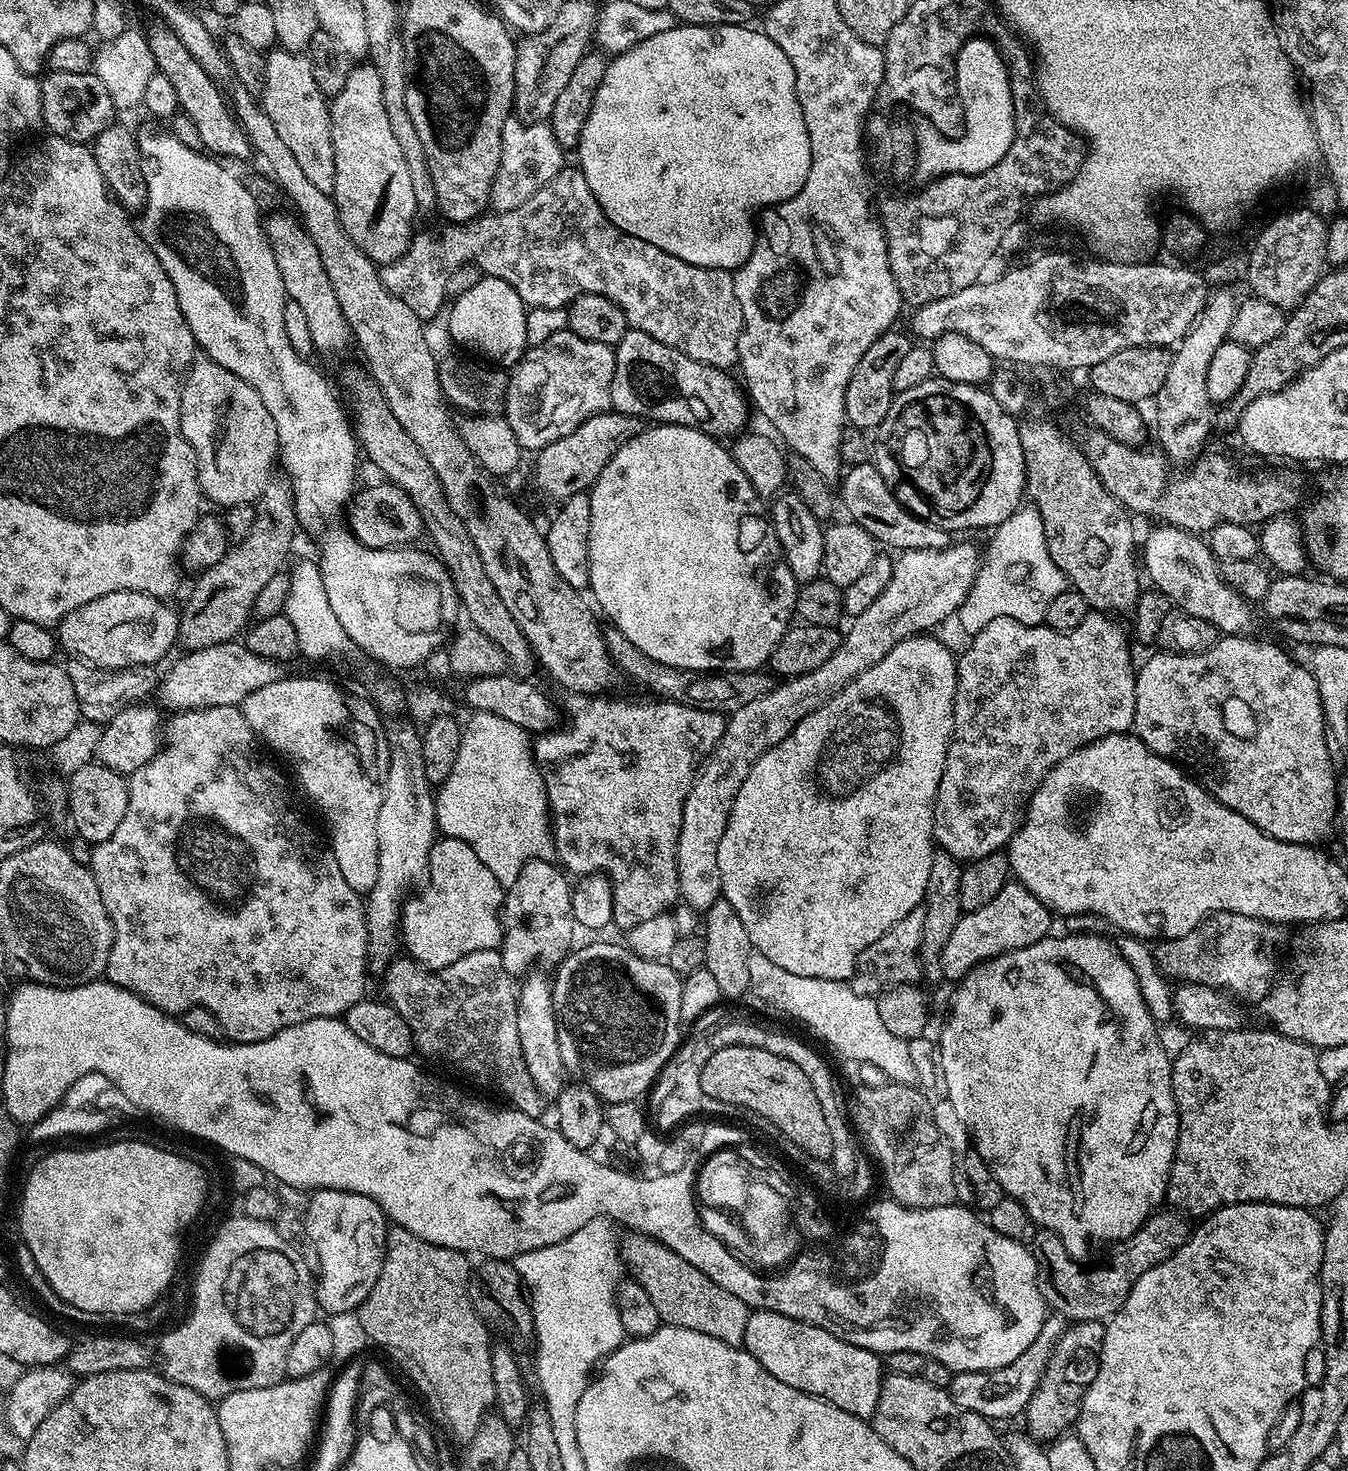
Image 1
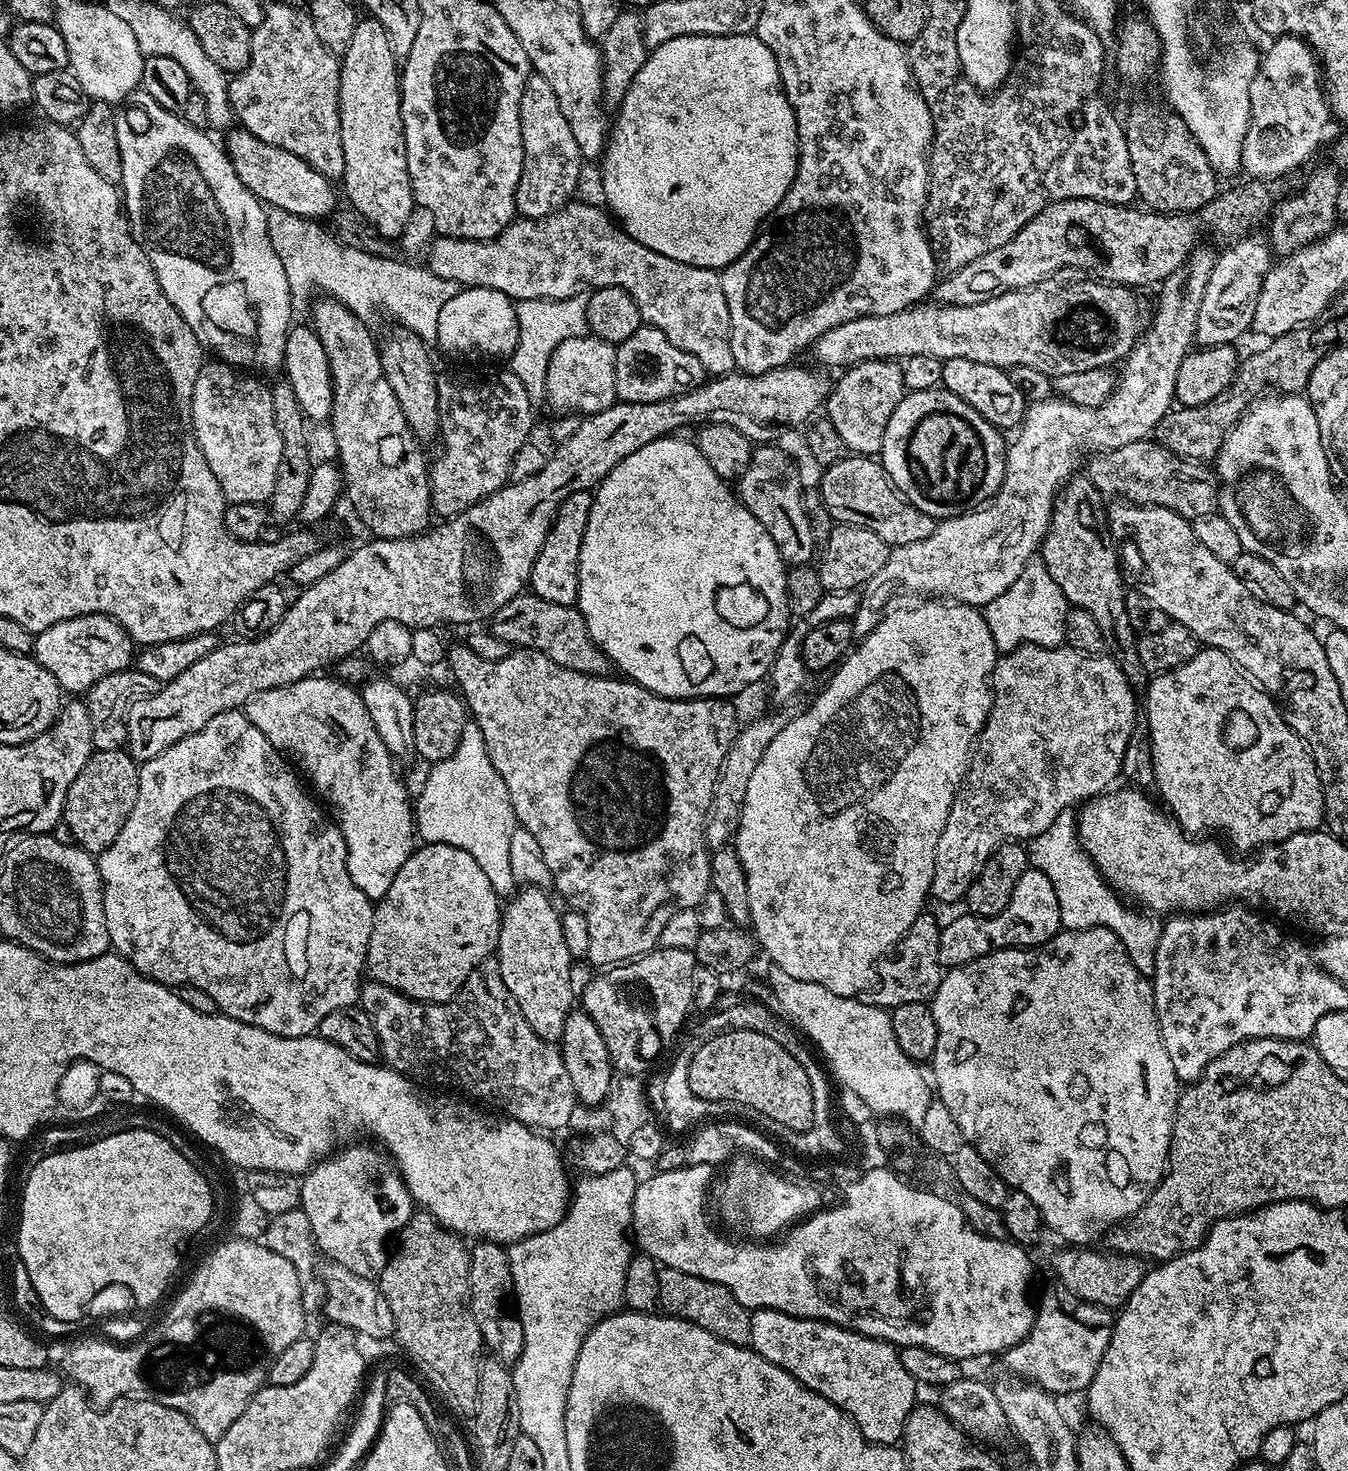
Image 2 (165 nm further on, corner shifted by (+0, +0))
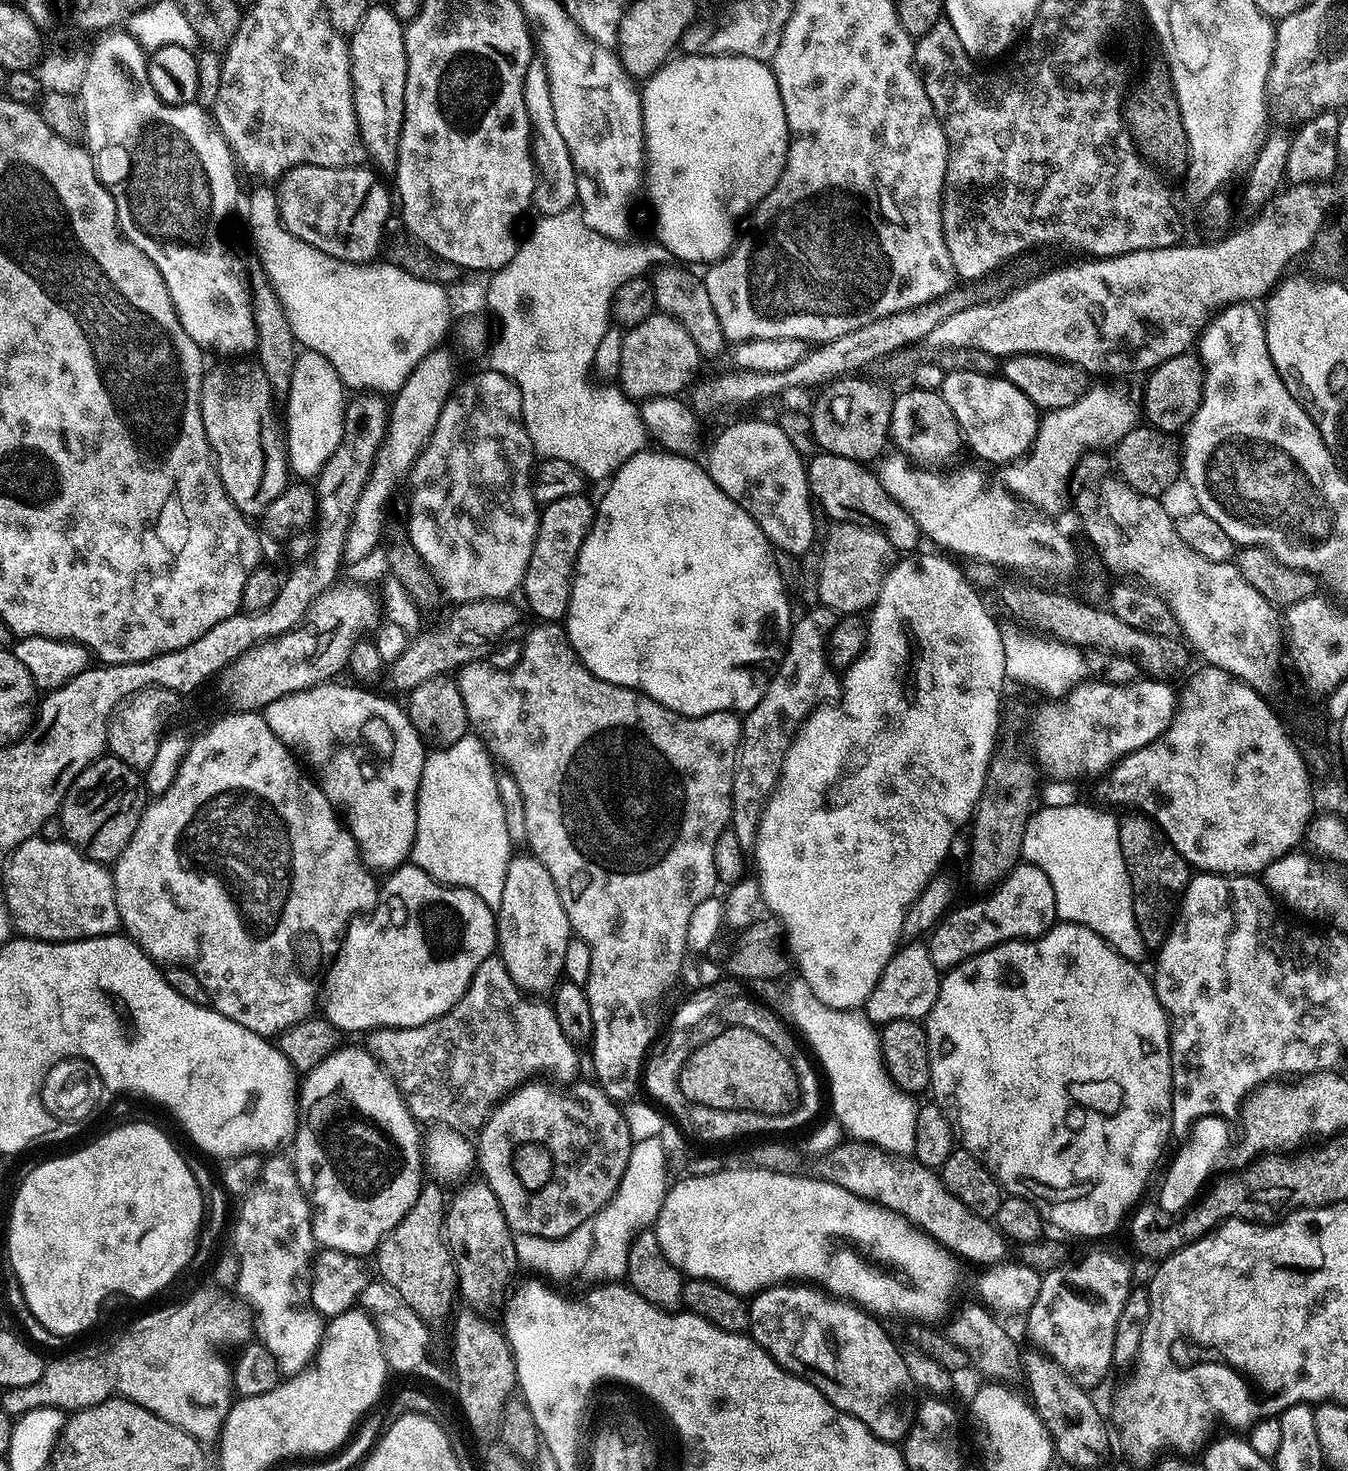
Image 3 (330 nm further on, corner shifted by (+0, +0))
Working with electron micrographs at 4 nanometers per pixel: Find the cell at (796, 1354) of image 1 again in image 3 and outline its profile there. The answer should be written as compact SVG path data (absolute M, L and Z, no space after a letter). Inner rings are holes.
M785 1282L774 1288L765 1288L764 1291L756 1293L751 1297L748 1313L750 1322L748 1323L748 1332L757 1344L766 1349L787 1372L792 1372L795 1376L802 1376L805 1380L812 1383L821 1394L830 1401L835 1408L848 1412L854 1418L858 1418L864 1423L870 1431L878 1437L879 1440L889 1442L903 1441L912 1428L912 1423L916 1421L916 1410L918 1407L918 1389L916 1383L910 1378L910 1370L904 1361L904 1352L896 1349L894 1341L888 1337L888 1332L883 1328L881 1321L875 1315L869 1314L865 1309L847 1301L839 1299L828 1292L821 1290L816 1286L801 1286L796 1282Z

